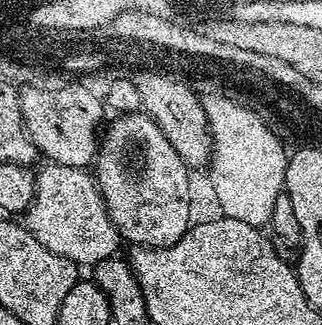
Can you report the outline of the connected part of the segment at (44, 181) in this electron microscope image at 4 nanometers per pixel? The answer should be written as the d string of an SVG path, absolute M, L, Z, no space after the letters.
M49 162L35 174L35 196L29 209L23 215L25 229L43 244L43 248L51 248L51 252L59 252L67 260L77 263L81 268L92 268L99 260L107 260L118 253L117 245L122 245L123 239L118 234L115 224L105 207L101 189L97 187L96 177L88 169L79 166L64 166Z

